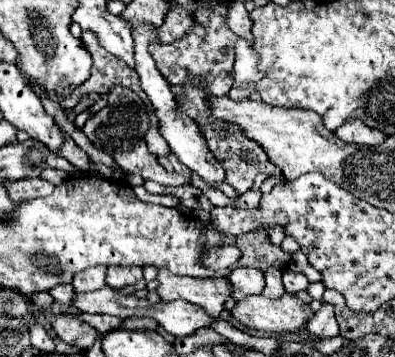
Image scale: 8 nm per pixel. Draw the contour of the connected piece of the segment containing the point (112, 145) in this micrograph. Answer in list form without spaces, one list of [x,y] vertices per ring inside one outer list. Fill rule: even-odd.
[[[116,84],[108,90],[108,94],[104,96],[106,98],[106,104],[104,108],[100,108],[98,112],[94,112],[82,132],[86,134],[86,138],[98,148],[98,150],[104,150],[108,152],[116,166],[122,168],[124,172],[134,172],[134,174],[140,174],[144,180],[154,180],[158,184],[166,184],[166,186],[180,186],[180,184],[188,184],[186,178],[178,176],[178,174],[170,174],[166,172],[158,160],[148,152],[148,146],[146,146],[146,132],[150,128],[150,120],[148,120],[148,110],[146,110],[146,104],[142,102],[142,98],[132,92],[130,88],[122,86],[122,84]]]

